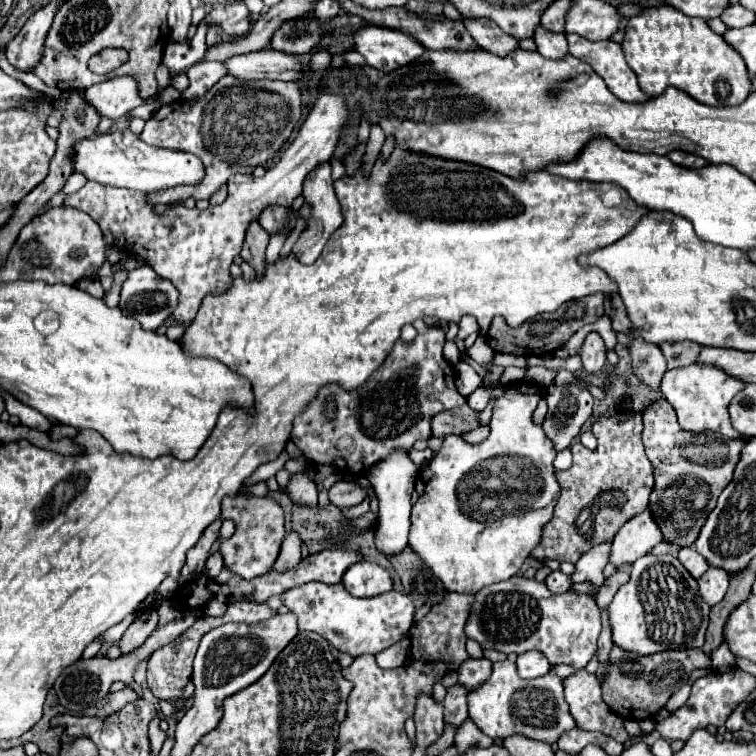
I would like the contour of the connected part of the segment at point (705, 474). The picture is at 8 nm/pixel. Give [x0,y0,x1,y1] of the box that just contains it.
[642,400,746,546]

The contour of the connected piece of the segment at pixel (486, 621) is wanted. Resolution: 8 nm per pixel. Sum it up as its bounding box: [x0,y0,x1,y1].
[466,576,600,670]

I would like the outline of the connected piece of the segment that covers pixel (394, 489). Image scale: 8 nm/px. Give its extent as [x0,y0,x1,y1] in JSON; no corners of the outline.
[368,452,418,558]

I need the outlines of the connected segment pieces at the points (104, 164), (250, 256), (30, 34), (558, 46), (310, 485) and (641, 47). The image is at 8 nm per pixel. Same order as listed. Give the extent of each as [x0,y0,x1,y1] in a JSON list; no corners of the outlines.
[[74,130,204,192],[240,220,268,276],[6,2,58,72],[532,26,568,58],[288,470,318,508],[622,4,752,106]]

